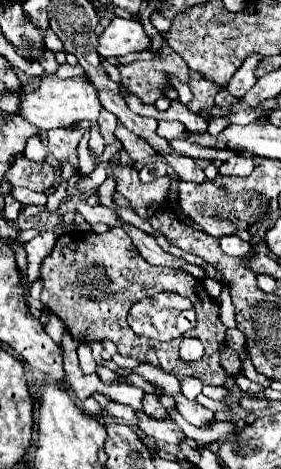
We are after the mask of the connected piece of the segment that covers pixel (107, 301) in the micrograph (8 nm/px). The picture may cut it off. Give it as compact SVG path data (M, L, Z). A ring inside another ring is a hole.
M110 228L104 234L96 232L66 232L58 236L52 252L42 260L40 266L42 278L42 304L56 314L66 330L78 342L100 342L112 340L122 356L136 358L140 362L148 362L152 366L160 366L162 370L174 374L176 378L228 378L220 366L218 348L224 342L226 326L218 318L218 302L210 298L204 286L190 274L166 268L166 266L150 266L136 250L132 240L120 228ZM158 292L176 292L192 300L196 310L196 328L192 328L194 338L204 344L204 356L196 362L184 362L178 356L180 342L158 342L148 340L144 336L136 336L126 322L126 314L132 304L142 298L156 296Z

